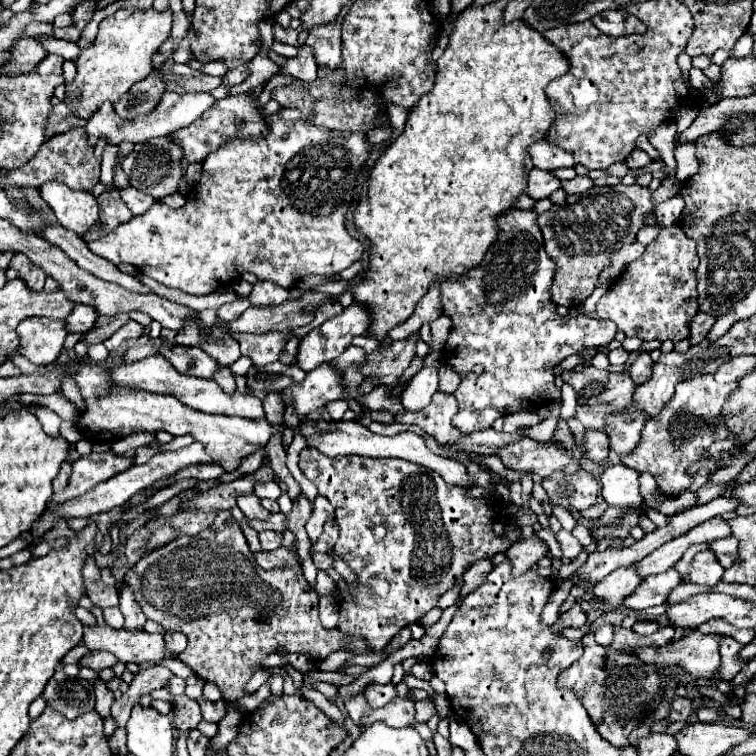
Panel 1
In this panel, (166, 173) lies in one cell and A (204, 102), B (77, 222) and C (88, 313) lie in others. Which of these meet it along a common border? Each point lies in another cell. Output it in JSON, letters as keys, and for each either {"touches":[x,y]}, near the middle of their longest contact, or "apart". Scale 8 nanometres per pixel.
{"A":{"touches":[153,138]},"B":"apart","C":"apart"}

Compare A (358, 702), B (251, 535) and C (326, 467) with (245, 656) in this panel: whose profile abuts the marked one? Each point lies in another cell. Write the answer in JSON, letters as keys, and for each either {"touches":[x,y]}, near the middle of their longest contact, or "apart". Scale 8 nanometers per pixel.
{"A":"apart","B":{"touches":[245,538]},"C":{"touches":[354,635]}}

